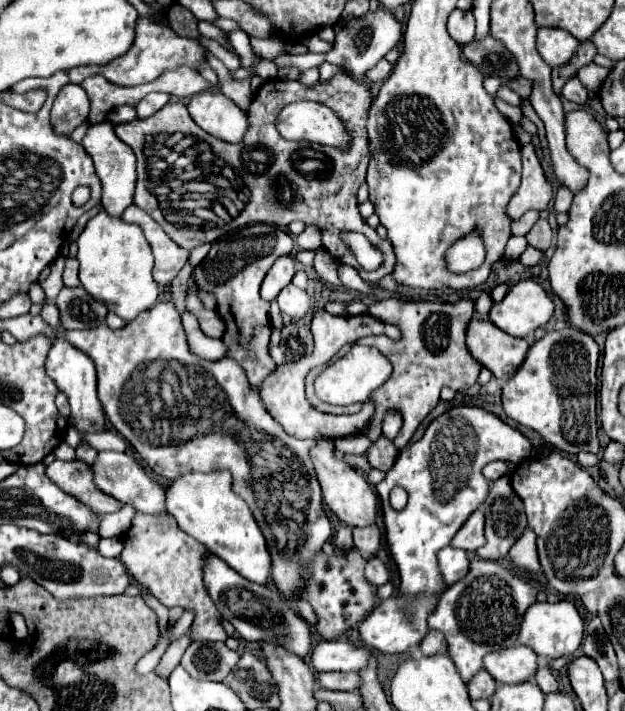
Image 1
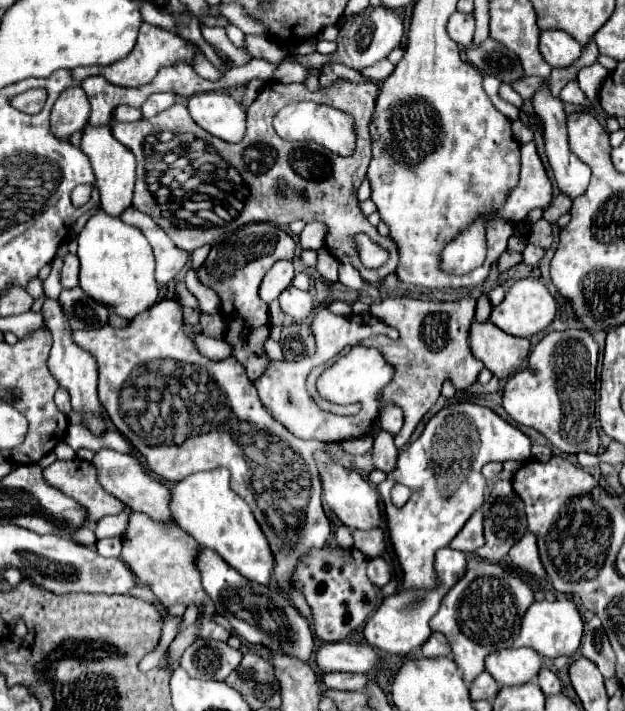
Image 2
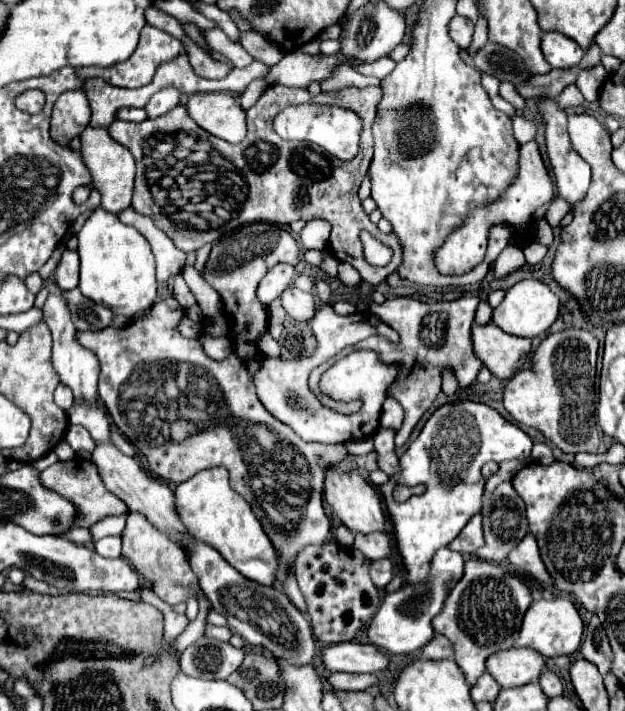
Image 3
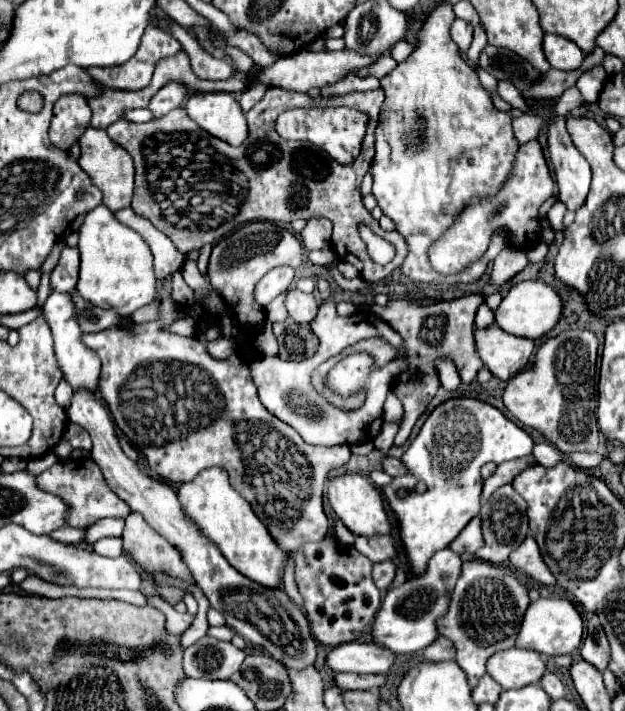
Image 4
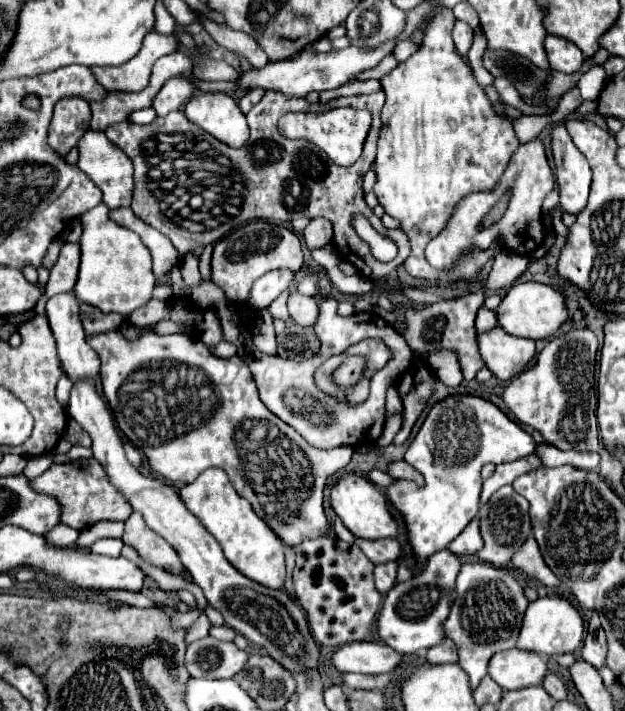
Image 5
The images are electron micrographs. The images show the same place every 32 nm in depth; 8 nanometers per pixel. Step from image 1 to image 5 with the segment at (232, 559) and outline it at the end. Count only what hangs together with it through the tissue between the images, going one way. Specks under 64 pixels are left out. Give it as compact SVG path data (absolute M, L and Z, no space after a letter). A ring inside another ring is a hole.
M210 468L202 472L192 484L186 484L180 490L180 498L184 500L186 508L208 528L208 532L220 542L224 556L228 562L242 572L244 576L252 578L254 582L282 590L286 582L286 564L284 564L284 542L268 528L268 524L252 510L248 500L244 500L230 484L224 470Z

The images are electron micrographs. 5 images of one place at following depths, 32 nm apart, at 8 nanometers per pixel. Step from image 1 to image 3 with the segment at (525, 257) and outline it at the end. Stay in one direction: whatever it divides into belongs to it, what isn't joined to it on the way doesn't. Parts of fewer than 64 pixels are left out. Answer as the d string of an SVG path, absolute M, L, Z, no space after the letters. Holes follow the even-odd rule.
M532 242L532 244L528 244L526 248L523 249L523 253L525 255L525 259L527 264L536 265L540 263L545 257L548 248L539 243Z

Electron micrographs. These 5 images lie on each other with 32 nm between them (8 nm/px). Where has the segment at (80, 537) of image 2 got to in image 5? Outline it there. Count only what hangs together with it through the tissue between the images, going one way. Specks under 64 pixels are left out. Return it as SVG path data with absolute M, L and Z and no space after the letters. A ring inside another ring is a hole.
M60 524L58 528L52 528L52 532L46 532L44 538L50 546L56 546L56 548L72 548L76 538L78 538L78 530L72 530L64 524Z

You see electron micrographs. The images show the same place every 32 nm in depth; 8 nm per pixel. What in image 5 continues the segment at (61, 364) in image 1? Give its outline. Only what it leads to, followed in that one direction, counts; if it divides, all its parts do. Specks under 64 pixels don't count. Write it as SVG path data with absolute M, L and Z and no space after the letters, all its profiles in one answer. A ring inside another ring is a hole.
M74 292L56 294L54 298L50 298L48 304L46 304L46 316L48 316L48 322L50 322L52 334L56 338L58 358L60 358L62 370L70 376L70 380L76 382L80 378L96 378L98 372L100 372L100 358L86 342L86 332L80 324L80 302L74 296Z

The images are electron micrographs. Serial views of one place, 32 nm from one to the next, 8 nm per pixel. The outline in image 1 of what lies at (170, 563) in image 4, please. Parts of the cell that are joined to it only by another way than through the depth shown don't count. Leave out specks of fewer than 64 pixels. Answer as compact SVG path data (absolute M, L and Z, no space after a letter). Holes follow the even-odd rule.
M136 512L132 518L132 526L124 536L124 550L120 560L128 568L130 576L146 586L164 606L182 606L184 610L194 610L196 618L192 624L192 640L220 640L224 642L228 634L220 626L220 612L212 604L204 582L202 582L202 566L204 566L206 548L178 528L176 520L168 516L150 516Z

